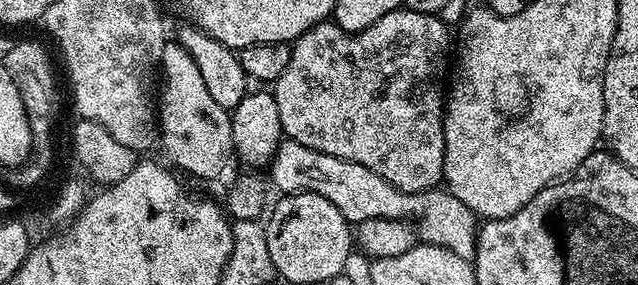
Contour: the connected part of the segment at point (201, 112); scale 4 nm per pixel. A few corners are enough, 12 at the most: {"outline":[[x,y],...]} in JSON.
{"outline":[[162,51],[156,123],[179,173],[214,180],[235,155],[230,112],[192,54]]}

